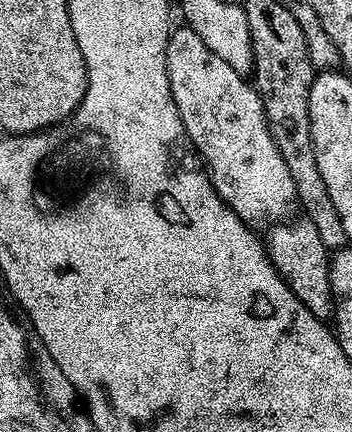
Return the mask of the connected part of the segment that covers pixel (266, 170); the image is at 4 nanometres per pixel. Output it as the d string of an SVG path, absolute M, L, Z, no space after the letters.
M185 25L179 27L179 31L178 28L171 30L170 40L166 42L166 64L168 65L168 81L172 89L172 101L176 101L176 109L180 113L180 121L184 121L188 137L193 141L198 154L201 155L202 162L210 173L210 180L216 189L216 193L234 210L236 217L240 217L248 224L257 225L257 223L264 222L265 219L274 219L270 221L289 220L295 214L293 211L296 211L298 201L296 185L292 185L292 173L288 173L288 165L284 165L284 157L280 157L280 149L276 149L276 141L272 141L272 133L268 129L264 105L262 104L262 98L258 96L257 87L254 86L247 76L236 73L236 69L232 69L232 65L228 65L228 61L216 57L216 53L212 53L212 49L208 49L208 45L204 45L204 41L200 41L200 37L196 37L196 33L192 28Z

